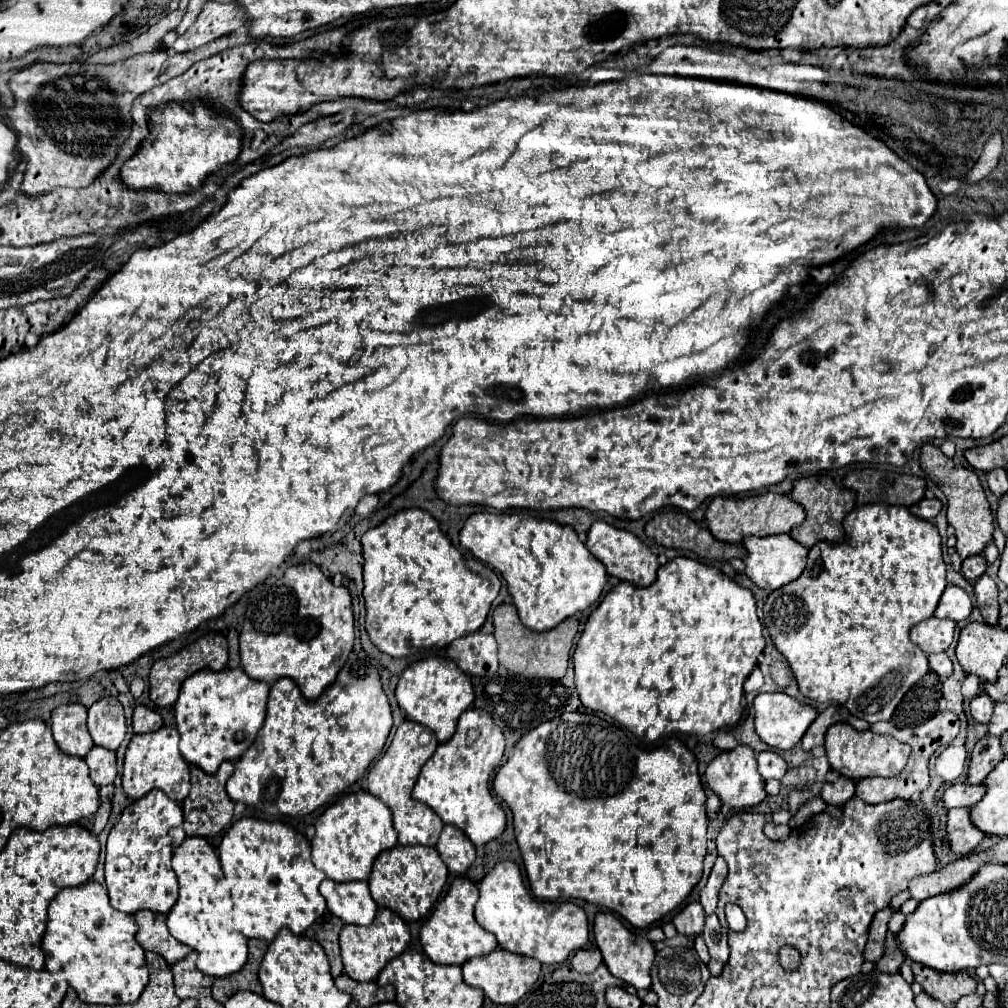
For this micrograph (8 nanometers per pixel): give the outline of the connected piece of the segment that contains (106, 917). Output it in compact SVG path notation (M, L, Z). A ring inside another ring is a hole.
M88 881L80 887L62 889L50 903L48 927L42 937L46 969L62 973L84 1003L120 1005L134 1003L148 985L144 949L136 943L138 925L132 915L112 909L106 889Z

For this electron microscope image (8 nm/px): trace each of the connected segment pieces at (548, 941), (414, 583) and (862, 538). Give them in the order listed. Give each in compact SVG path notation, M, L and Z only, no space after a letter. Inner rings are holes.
M514 861L496 863L496 867L480 881L476 921L496 935L504 951L534 957L542 965L564 963L570 953L588 943L588 919L584 909L572 901L536 901L528 895L522 873Z
M404 509L362 535L366 631L370 641L392 657L408 657L422 647L448 647L460 635L478 631L500 591L498 575L474 557L464 557L440 531L438 521L422 509Z
M868 503L868 505L862 505L862 507L854 507L846 517L844 517L844 531L846 531L846 539L842 543L816 543L810 553L808 553L808 565L806 569L802 571L802 575L772 591L768 597L766 597L766 603L764 603L764 623L766 623L766 629L770 631L770 637L776 645L776 649L788 659L790 667L792 667L792 673L796 675L796 681L798 681L798 689L804 697L812 699L812 701L834 701L834 703L840 703L844 705L854 717L858 719L864 719L868 723L878 723L878 721L888 721L896 709L896 705L900 703L900 699L906 695L906 691L916 685L926 673L928 673L928 657L926 653L922 653L908 637L910 629L932 617L934 615L934 609L938 605L938 599L940 595L944 593L946 589L946 565L944 565L944 559L942 559L942 549L940 549L940 535L938 535L938 529L926 521L926 519L920 519L916 515L912 515L908 509L904 507L896 507L896 505L886 505L886 503Z

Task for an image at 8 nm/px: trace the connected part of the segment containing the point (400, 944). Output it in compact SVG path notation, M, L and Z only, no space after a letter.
M380 907L376 913L376 919L372 925L368 927L360 927L360 925L344 925L340 931L340 951L342 951L342 963L344 963L344 971L348 977L352 977L354 981L376 981L378 973L384 969L384 965L394 959L396 955L400 955L406 945L410 941L410 931L406 921L394 913L392 909Z

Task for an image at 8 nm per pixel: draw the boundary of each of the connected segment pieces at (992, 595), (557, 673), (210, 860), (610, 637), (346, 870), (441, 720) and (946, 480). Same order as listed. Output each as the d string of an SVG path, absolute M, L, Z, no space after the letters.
M982 575L976 585L974 585L974 593L976 593L976 605L984 617L984 621L988 625L998 625L998 589L996 583L988 577Z
M502 603L494 609L494 637L498 641L498 661L510 671L516 671L524 677L540 677L540 679L560 679L568 669L568 655L572 647L572 639L578 633L578 619L568 617L564 623L556 625L550 631L530 631L518 619L516 607L510 603Z
M186 839L172 857L172 869L178 877L178 887L180 887L180 895L176 905L172 907L172 911L168 913L166 925L168 931L184 945L192 947L194 951L198 951L198 959L196 959L196 967L212 977L224 977L224 975L232 975L236 971L240 971L244 967L248 959L248 939L256 937L244 937L238 927L236 927L236 909L234 909L234 899L232 899L232 885L228 885L222 867L220 867L220 857L218 857L218 847L208 845L206 839Z
M676 557L658 569L658 579L652 585L636 587L632 583L620 583L610 593L606 593L602 603L590 613L584 625L584 631L580 635L572 661L574 661L574 673L576 673L576 689L582 699L582 705L592 711L610 715L614 721L622 723L622 726L628 727L636 737L640 737L644 743L649 744L674 731L688 733L688 735L708 735L712 731L738 723L738 719L742 717L742 693L744 693L742 685L752 673L752 669L756 667L762 651L764 651L764 635L762 635L762 625L756 615L756 601L754 601L752 591L736 585L726 573L722 573L716 567L708 567L688 557Z
M354 791L344 797L340 797L336 803L332 803L322 817L316 821L316 835L312 839L312 863L326 873L328 879L332 881L366 881L372 869L374 859L378 857L380 851L392 849L398 843L398 835L392 827L392 811L374 795L368 791Z
M428 657L412 663L398 681L396 699L400 709L406 713L410 721L416 721L438 737L440 743L448 741L456 731L456 721L462 711L466 711L474 701L474 689L470 677L452 663L452 659L444 657Z
M924 443L920 449L920 467L924 469L924 473L940 487L940 491L946 495L948 499L948 523L954 527L954 535L958 539L956 543L956 551L962 559L982 553L984 545L992 541L992 531L994 531L994 519L992 519L992 511L990 511L990 503L986 499L986 493L982 489L980 479L976 477L974 471L954 463L954 459L946 457L940 447L932 445L932 443Z

